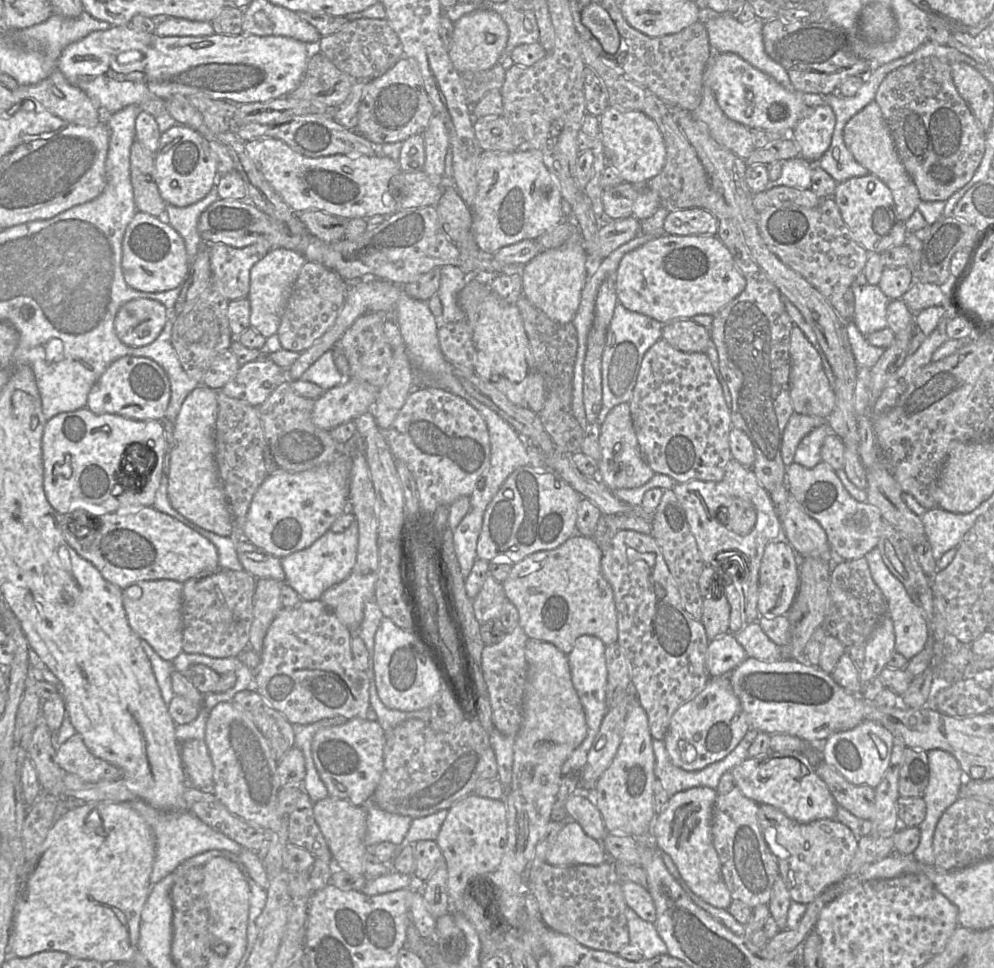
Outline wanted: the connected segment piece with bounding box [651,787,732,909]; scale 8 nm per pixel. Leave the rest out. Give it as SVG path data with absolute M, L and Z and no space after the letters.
M694 787L670 797L666 808L656 815L651 827L661 852L668 854L689 889L706 903L727 909L732 898L721 874L720 860L712 840L712 810L716 790Z

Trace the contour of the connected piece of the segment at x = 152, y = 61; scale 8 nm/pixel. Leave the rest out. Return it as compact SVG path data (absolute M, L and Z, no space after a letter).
M129 25L112 26L104 31L91 32L84 38L67 45L59 56L57 69L62 72L69 83L85 92L105 114L112 114L129 105L140 105L143 102L153 98L167 100L174 95L182 95L187 98L193 95L202 95L212 100L224 100L235 103L235 105L241 105L245 103L268 102L292 93L299 86L301 80L303 79L308 60L315 50L316 47L311 47L306 43L282 36L261 37L242 34L237 36L229 36L214 33L211 36L163 37L157 36L155 33L137 31Z

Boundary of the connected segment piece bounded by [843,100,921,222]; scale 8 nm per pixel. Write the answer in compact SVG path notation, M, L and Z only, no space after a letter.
M874 100L846 123L843 139L854 159L890 189L899 219L906 222L917 209L921 199L916 185L899 159L889 128Z

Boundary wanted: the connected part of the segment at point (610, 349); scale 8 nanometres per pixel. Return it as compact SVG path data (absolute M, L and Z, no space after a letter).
M617 304L606 332L606 344L602 354L602 408L596 422L594 424L590 424L591 432L587 435L592 435L598 441L600 426L604 422L608 413L615 406L621 403L630 402L643 357L650 347L662 339L662 328L662 323L643 314L629 311L623 305Z

